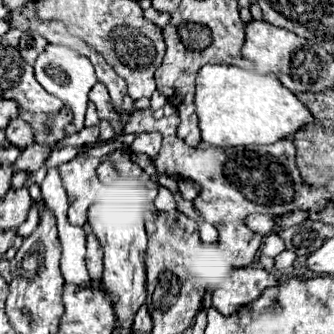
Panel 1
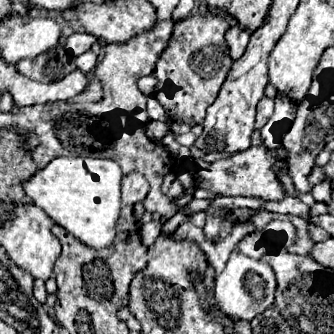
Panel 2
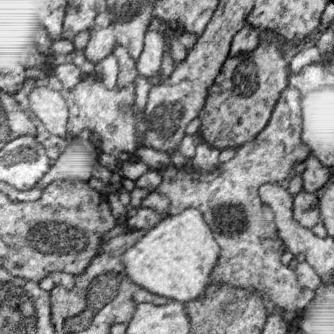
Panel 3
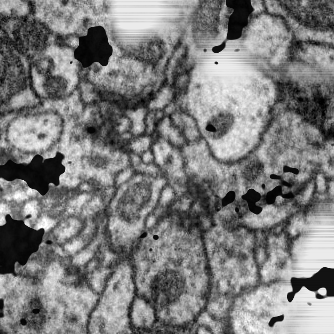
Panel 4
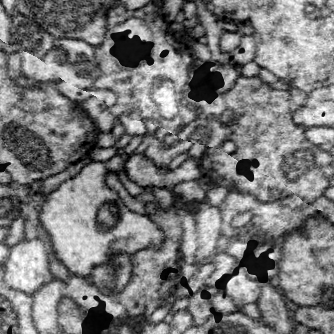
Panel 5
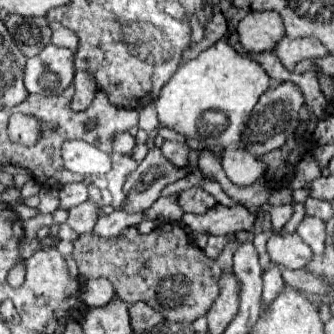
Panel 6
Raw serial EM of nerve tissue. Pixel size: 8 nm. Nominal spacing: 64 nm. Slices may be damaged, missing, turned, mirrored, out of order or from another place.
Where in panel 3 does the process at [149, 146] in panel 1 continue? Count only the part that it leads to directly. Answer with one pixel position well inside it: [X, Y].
[151, 180]

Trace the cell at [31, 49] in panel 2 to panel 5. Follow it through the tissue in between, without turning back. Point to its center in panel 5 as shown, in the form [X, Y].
[238, 286]

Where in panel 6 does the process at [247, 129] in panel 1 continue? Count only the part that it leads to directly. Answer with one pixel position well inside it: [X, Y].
[207, 99]

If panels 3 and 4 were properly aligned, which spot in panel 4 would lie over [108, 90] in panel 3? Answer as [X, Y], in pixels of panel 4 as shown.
[72, 189]

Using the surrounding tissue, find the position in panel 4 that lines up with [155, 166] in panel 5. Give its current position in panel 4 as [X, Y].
[169, 170]

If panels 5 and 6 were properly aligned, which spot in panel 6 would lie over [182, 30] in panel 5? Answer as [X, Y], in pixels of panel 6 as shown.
[25, 181]

